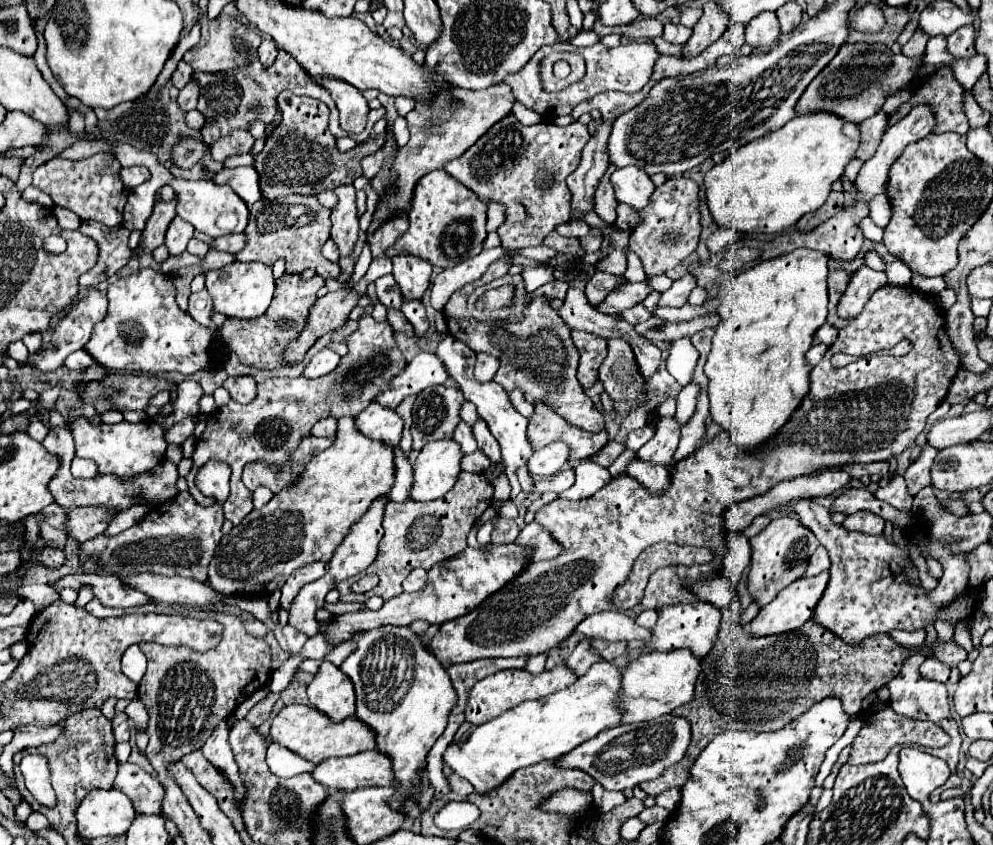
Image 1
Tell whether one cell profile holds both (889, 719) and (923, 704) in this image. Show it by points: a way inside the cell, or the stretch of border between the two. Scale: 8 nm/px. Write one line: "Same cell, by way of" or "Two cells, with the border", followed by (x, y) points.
Two cells, with the border (888, 703), (896, 713), (914, 719), (933, 721), (951, 737), (950, 744), (945, 747), (922, 748)

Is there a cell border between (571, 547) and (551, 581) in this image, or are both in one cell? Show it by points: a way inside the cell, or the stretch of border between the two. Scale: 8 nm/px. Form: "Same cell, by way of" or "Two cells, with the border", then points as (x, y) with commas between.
Same cell, by way of (559, 563)

